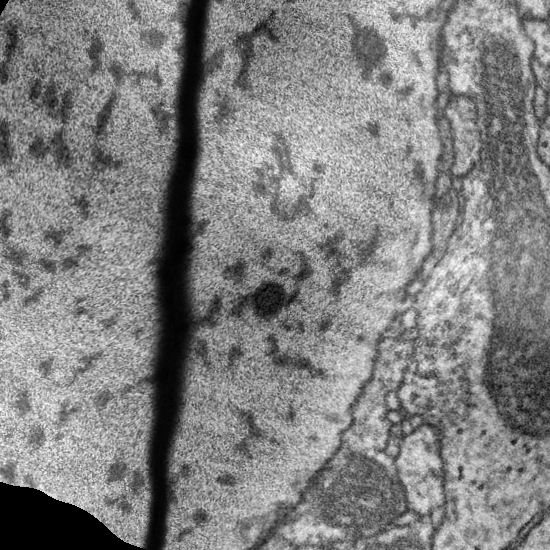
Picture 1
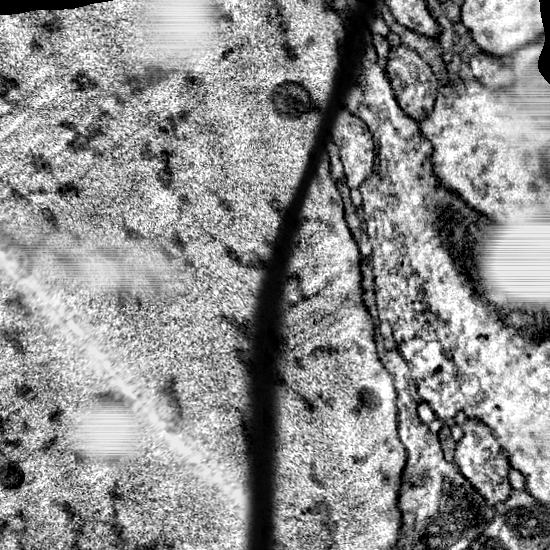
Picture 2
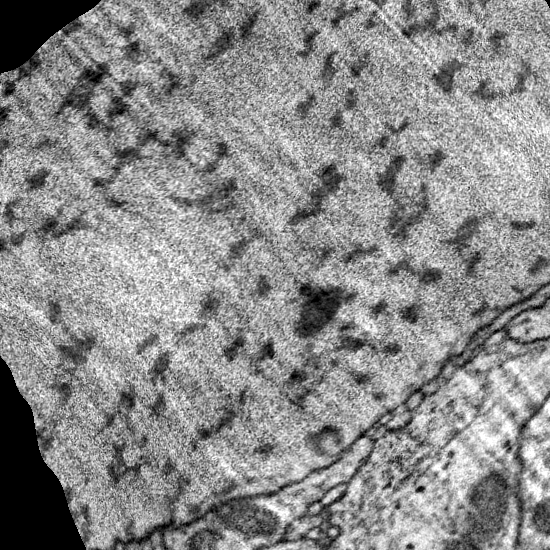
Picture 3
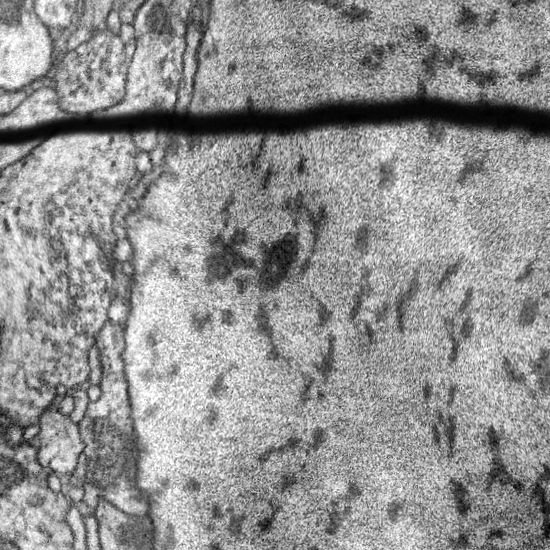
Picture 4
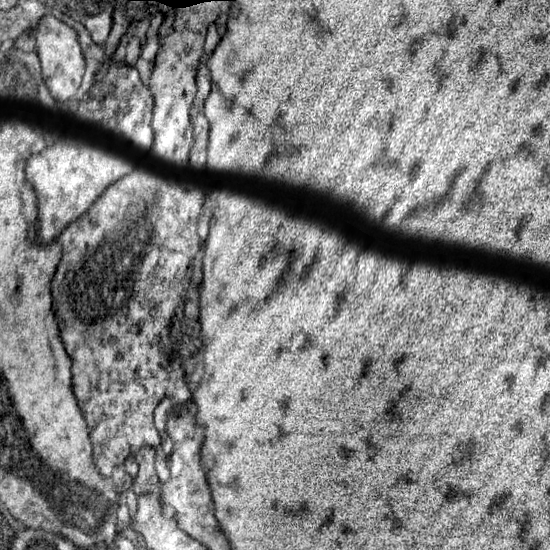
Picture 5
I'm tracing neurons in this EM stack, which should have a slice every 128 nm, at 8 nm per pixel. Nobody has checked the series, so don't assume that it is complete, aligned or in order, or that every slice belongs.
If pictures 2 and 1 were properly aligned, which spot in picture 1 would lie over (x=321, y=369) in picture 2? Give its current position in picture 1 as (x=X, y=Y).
(x=317, y=327)

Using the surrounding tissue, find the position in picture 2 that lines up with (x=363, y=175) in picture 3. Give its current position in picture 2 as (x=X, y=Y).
(x=197, y=246)

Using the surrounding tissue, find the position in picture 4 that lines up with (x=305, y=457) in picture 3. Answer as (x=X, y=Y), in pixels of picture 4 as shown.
(x=141, y=361)

